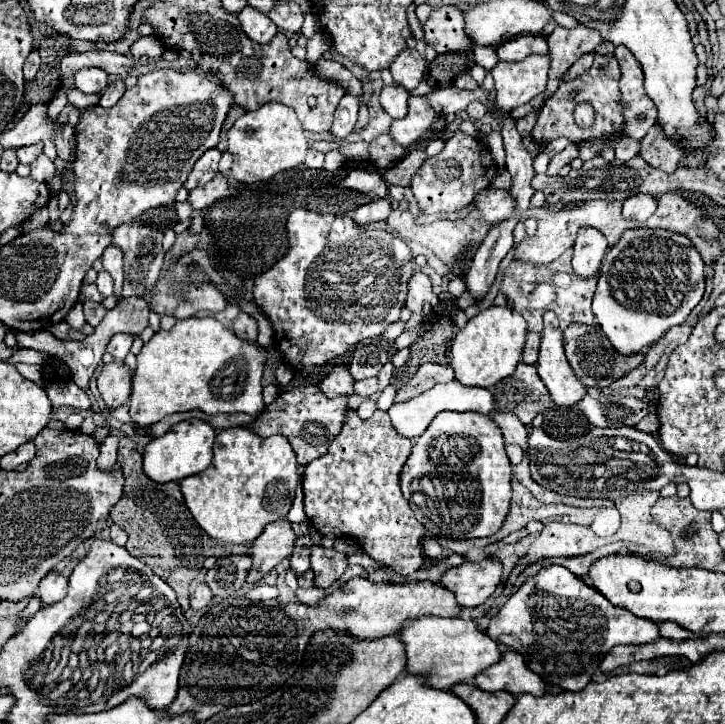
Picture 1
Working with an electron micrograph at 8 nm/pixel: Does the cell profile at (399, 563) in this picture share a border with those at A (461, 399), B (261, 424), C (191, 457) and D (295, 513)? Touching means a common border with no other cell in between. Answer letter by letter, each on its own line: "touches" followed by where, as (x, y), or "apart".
A: touches (396, 429)
B: touches (330, 443)
C: apart
D: touches (302, 501)

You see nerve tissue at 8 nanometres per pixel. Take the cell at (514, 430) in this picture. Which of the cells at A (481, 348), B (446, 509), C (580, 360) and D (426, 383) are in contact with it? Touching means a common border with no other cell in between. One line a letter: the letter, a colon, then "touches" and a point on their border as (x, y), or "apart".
A: apart
B: touches (498, 428)
C: apart
D: apart

